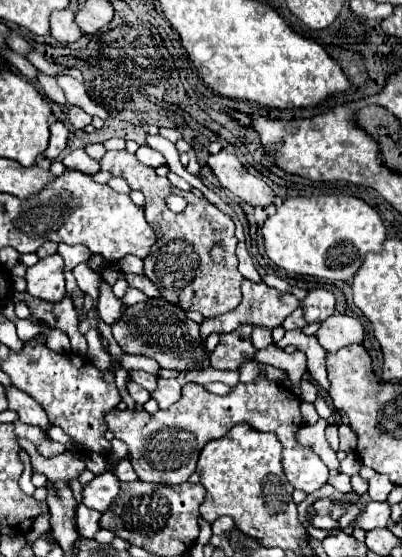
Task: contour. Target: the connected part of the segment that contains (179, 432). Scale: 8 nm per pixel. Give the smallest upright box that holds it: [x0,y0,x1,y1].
[104,372,328,494]

